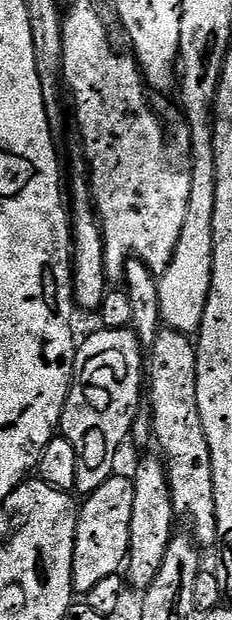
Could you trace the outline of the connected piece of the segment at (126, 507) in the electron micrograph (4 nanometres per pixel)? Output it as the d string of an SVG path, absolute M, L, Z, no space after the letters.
M114 475L97 487L92 493L86 494L84 503L78 510L79 522L75 528L75 550L73 551L73 571L71 572L71 584L74 592L85 595L101 583L101 579L109 579L109 575L119 573L124 568L127 552L129 551L129 523L133 519L133 487L134 480L130 476L120 477Z

